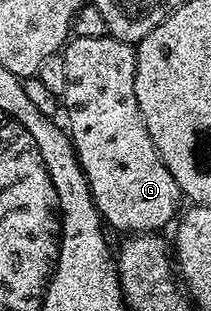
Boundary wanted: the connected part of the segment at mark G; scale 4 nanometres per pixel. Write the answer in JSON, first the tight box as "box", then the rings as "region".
{"box":[60,34,184,234],"region":[[[109,34],[100,38],[74,36],[65,45],[61,55],[68,73],[68,86],[60,98],[64,105],[64,116],[66,112],[66,120],[70,123],[68,135],[74,152],[78,155],[78,162],[82,165],[82,172],[86,176],[99,216],[121,234],[161,233],[161,228],[168,227],[170,223],[171,227],[175,223],[183,207],[184,197],[176,178],[172,178],[172,170],[168,170],[168,166],[160,158],[136,102],[138,53],[135,45],[117,40]]]}

